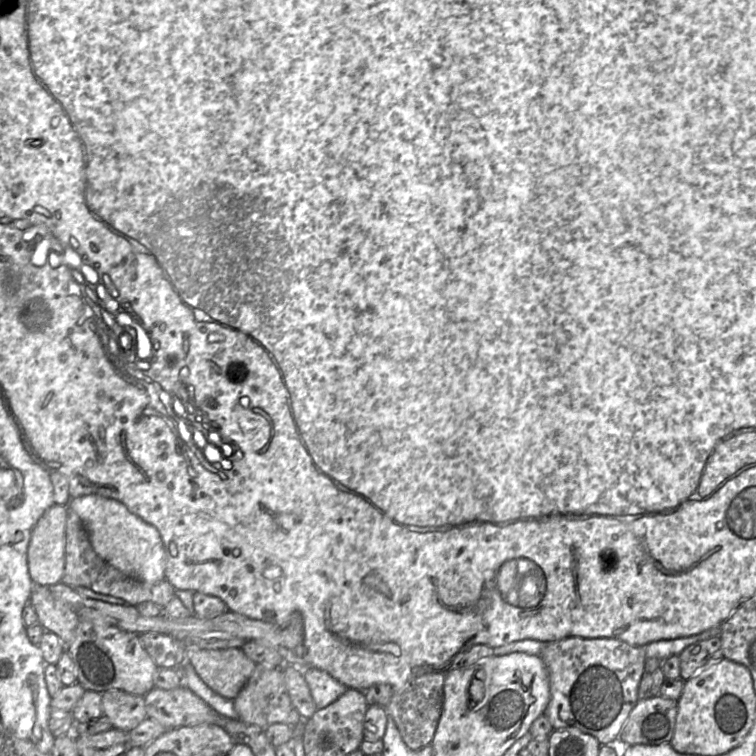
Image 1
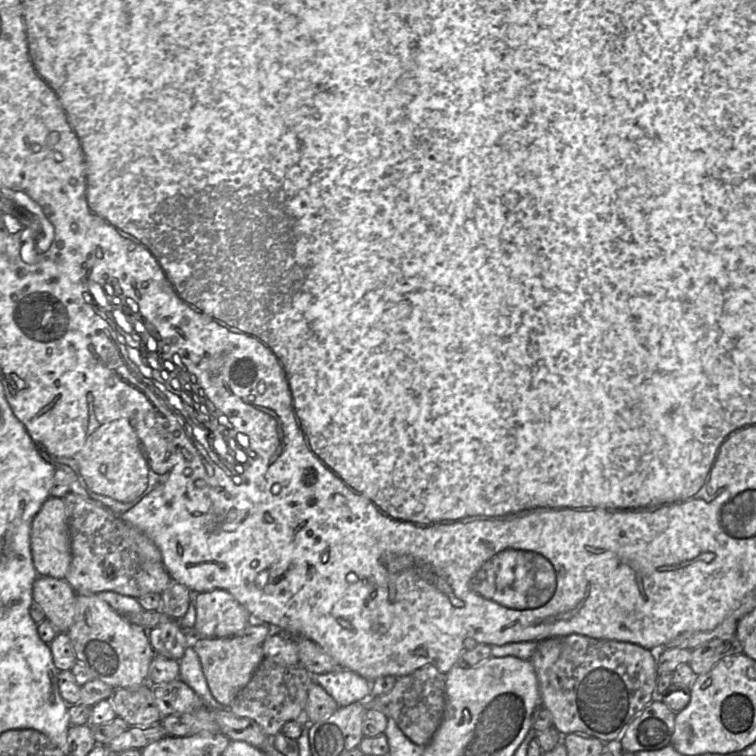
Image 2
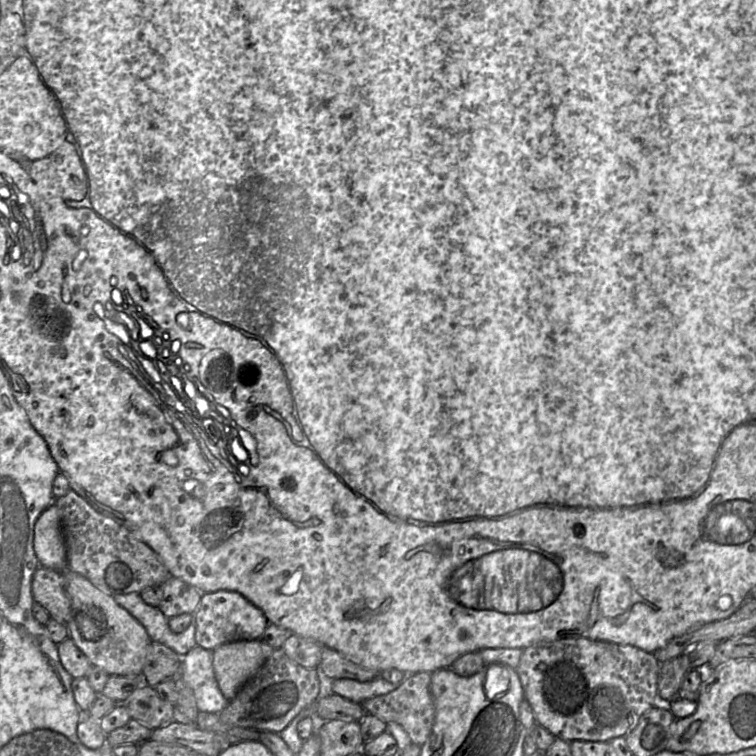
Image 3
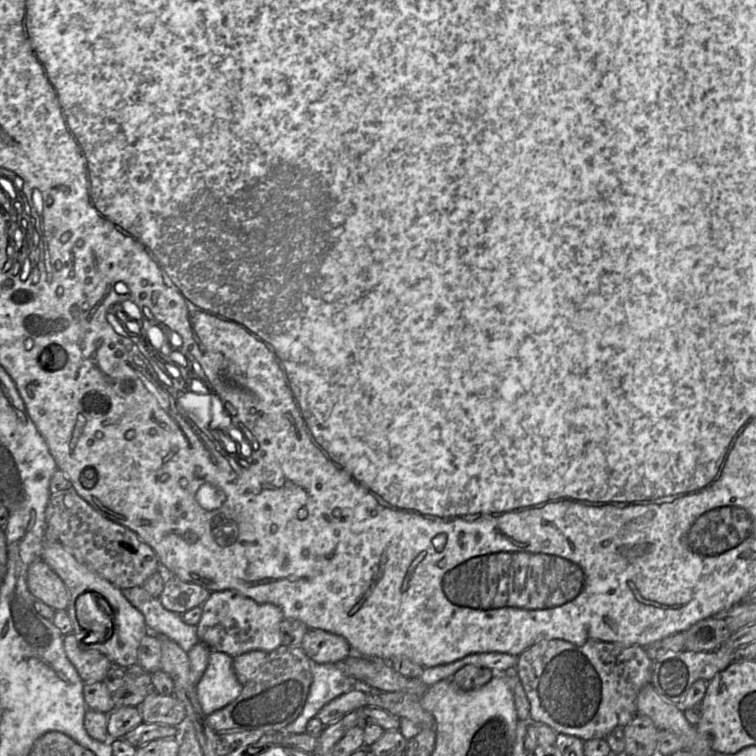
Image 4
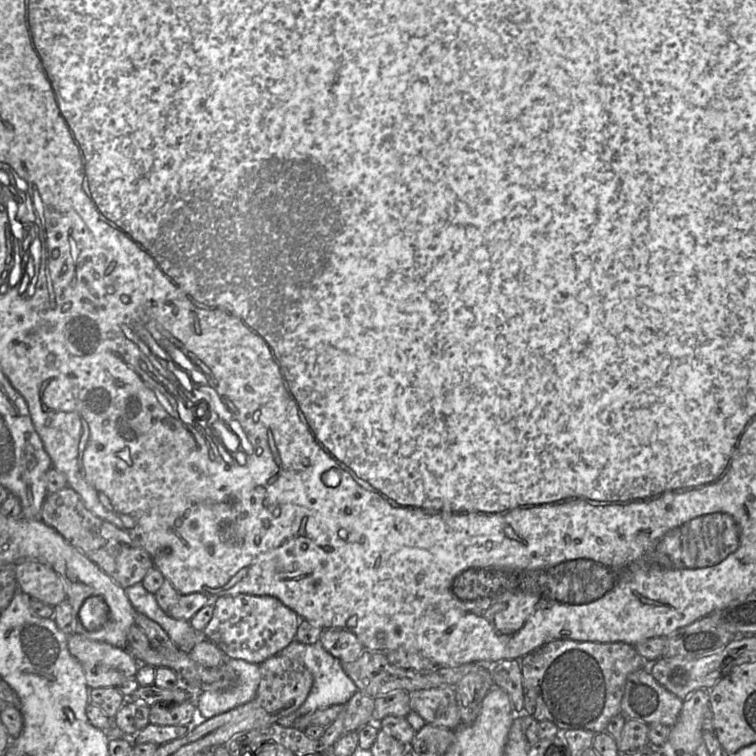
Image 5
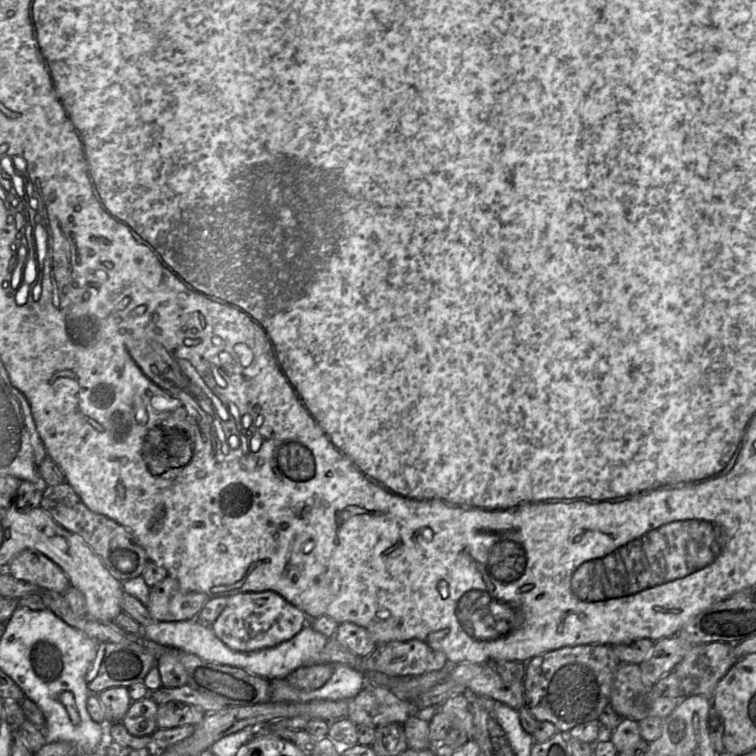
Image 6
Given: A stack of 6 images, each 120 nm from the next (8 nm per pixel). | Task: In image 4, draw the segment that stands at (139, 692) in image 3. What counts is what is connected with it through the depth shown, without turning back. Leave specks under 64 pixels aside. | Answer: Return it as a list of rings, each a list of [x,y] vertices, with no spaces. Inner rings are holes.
[[[151,690],[137,707],[144,723],[179,726],[186,718],[186,710],[174,696],[162,696]]]

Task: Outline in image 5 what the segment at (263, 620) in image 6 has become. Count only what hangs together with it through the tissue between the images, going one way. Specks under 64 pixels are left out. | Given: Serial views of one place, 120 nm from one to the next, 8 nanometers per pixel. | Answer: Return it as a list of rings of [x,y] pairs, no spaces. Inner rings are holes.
[[[269,595],[222,596],[214,602],[211,620],[201,632],[228,658],[261,664],[294,641],[300,617],[280,600]]]

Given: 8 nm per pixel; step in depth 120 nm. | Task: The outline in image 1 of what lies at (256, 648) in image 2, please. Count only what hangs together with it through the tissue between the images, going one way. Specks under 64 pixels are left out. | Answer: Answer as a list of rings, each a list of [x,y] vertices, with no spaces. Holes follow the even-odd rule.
[[[190,646],[185,649],[185,660],[212,691],[230,700],[238,695],[256,665],[241,648],[206,650]]]

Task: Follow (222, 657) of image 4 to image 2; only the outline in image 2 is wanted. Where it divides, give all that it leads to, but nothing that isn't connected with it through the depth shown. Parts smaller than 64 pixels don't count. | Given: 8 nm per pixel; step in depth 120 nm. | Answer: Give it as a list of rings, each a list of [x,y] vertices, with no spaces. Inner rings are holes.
[[[192,646],[185,650],[179,662],[178,679],[187,684],[202,699],[207,708],[211,710],[228,710],[227,706],[220,704],[213,697],[203,673],[200,659]]]

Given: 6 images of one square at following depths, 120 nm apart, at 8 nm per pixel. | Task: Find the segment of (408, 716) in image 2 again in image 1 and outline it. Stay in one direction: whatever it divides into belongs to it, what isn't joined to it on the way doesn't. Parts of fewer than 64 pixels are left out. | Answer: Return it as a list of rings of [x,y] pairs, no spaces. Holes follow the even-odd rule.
[[[429,672],[395,689],[389,704],[385,707],[391,715],[405,744],[412,750],[419,750],[433,741],[444,703],[446,673]]]

